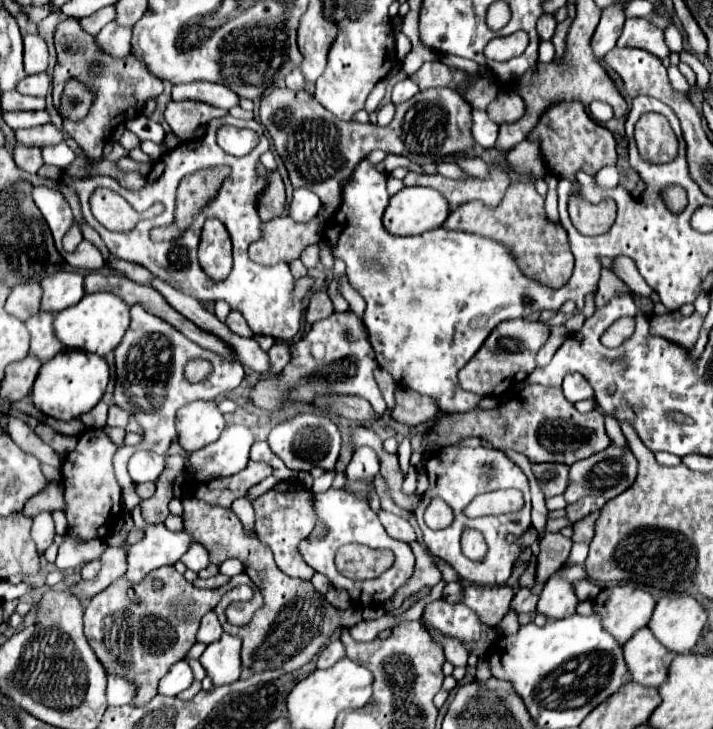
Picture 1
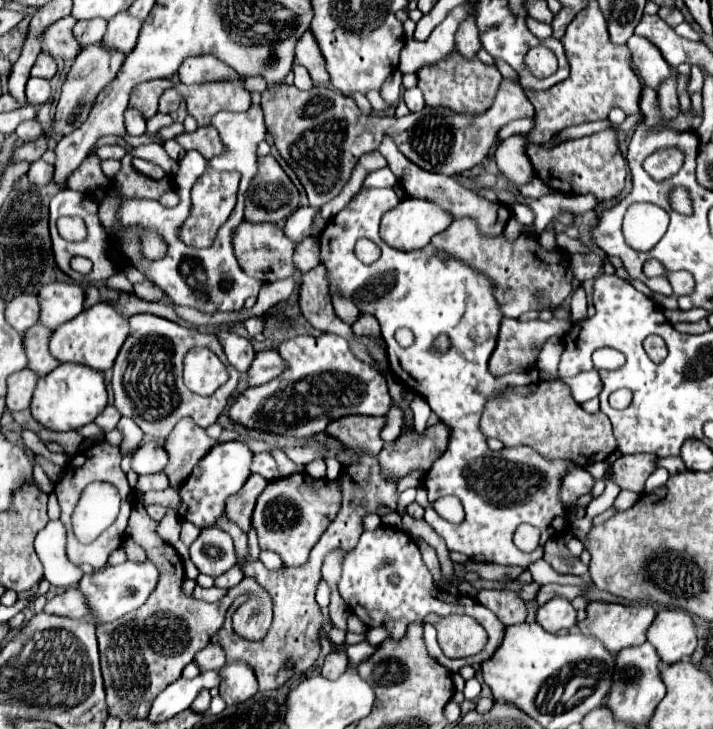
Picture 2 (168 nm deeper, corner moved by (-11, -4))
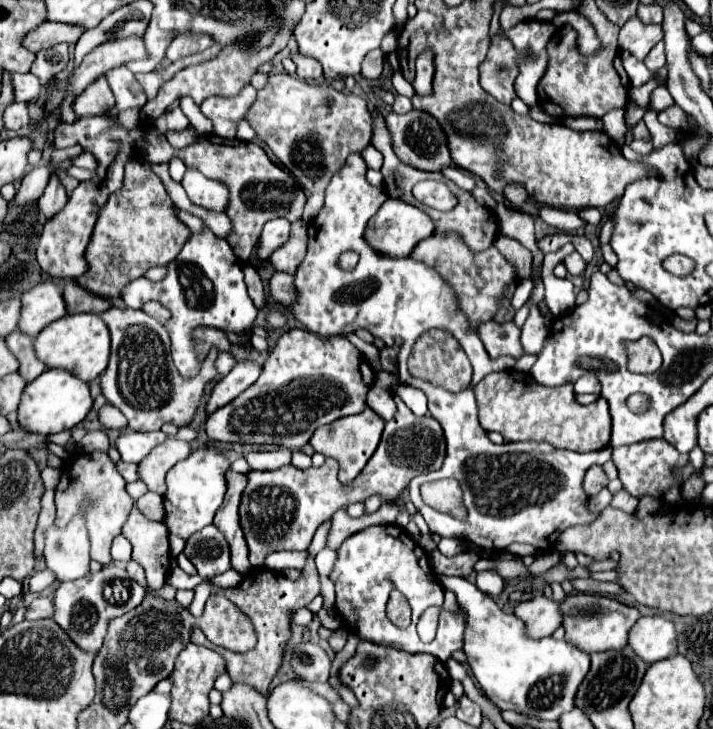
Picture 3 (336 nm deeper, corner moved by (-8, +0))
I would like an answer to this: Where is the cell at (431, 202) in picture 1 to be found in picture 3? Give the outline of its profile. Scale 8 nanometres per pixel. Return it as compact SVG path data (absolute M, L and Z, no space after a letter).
M390 198L370 218L364 236L366 236L366 242L372 244L378 254L386 254L386 256L392 256L392 258L404 258L404 256L408 256L414 250L414 246L420 240L428 238L432 232L434 232L434 224L428 218L428 214L424 214L422 210L418 210L412 204L406 204L402 200L392 200Z

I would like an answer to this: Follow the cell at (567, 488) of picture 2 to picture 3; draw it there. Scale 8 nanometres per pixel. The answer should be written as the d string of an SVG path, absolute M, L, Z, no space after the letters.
M592 466L592 468L586 472L586 478L584 478L584 492L586 492L588 496L594 496L594 494L598 494L606 484L608 484L608 478L606 478L602 466Z

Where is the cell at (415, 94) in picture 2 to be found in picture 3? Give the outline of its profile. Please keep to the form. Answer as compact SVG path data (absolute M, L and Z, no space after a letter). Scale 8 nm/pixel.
M396 94L396 100L394 100L394 104L392 104L392 112L396 112L396 114L406 114L406 112L410 112L410 110L412 110L410 98Z

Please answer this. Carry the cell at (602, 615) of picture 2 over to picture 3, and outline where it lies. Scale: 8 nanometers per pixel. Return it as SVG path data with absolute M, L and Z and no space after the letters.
M598 594L566 596L564 602L560 602L560 612L562 626L566 630L566 640L572 642L576 648L586 650L586 654L624 648L628 644L628 630L640 618L640 612L636 608Z

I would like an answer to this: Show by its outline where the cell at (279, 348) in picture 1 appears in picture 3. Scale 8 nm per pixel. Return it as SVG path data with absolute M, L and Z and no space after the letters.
M238 362L226 376L222 376L206 402L206 414L216 412L218 408L232 402L244 388L248 388L260 376L260 366L254 362Z

